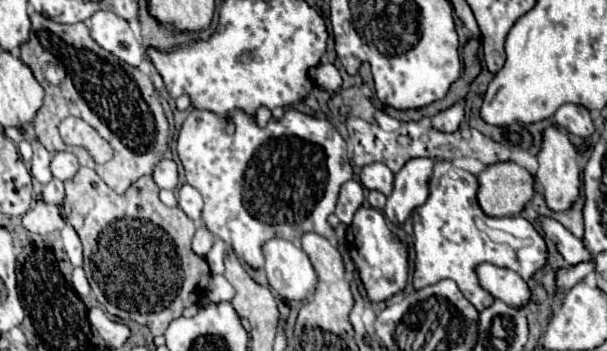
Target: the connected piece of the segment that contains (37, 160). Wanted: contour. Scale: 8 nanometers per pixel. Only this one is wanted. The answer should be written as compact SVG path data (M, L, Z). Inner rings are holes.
M32 140L32 148L34 148L34 158L32 158L32 176L46 184L52 180L52 172L50 172L50 162L52 162L52 154L38 142Z

